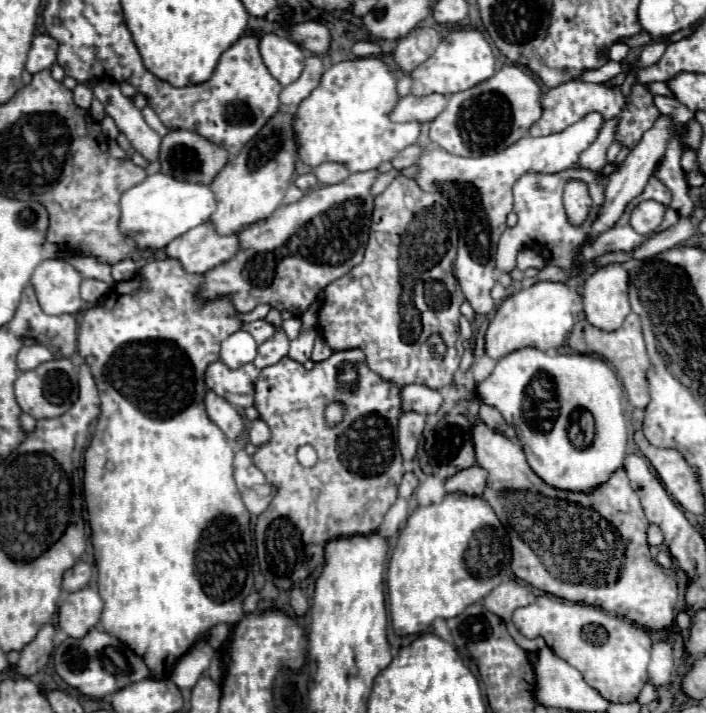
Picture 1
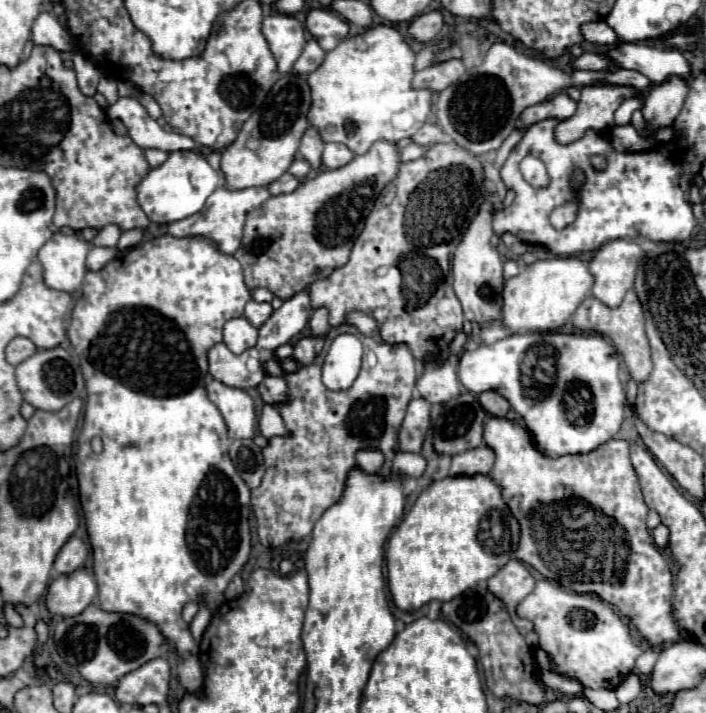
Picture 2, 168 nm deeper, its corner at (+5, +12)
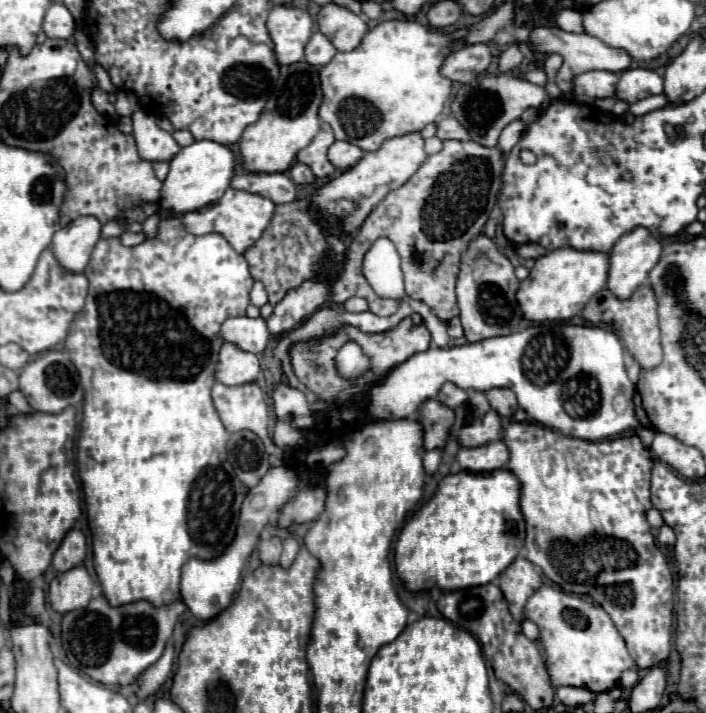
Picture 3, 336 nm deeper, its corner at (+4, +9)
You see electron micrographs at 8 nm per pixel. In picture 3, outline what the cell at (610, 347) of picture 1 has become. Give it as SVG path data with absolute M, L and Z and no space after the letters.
M651 285L639 287L629 299L621 301L617 299L609 289L599 291L597 295L591 297L587 307L583 309L583 317L591 325L607 325L613 327L613 331L621 337L629 353L635 357L635 361L643 369L657 367L663 359L663 349L661 349L661 335L659 335L659 319L657 319L657 299L655 291Z

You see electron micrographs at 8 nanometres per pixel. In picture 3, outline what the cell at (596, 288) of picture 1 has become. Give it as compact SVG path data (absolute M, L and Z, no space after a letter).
M635 227L627 235L623 235L615 243L615 247L611 249L611 253L609 253L609 279L607 279L607 287L613 291L613 295L617 299L629 299L631 293L637 287L641 287L643 283L647 283L649 281L649 271L661 259L661 251L663 251L661 239L657 239L645 227Z

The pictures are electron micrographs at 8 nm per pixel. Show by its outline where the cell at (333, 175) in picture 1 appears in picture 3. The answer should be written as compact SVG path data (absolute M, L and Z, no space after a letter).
M335 141L335 143L329 147L329 161L331 161L337 169L341 169L341 171L353 167L363 155L365 155L363 149L355 147L355 145L347 143L347 141Z

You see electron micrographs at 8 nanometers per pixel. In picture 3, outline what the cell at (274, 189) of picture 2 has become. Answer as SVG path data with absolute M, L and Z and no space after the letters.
M241 173L235 175L235 183L231 187L257 193L277 205L291 203L297 195L295 183L289 179L287 173Z

